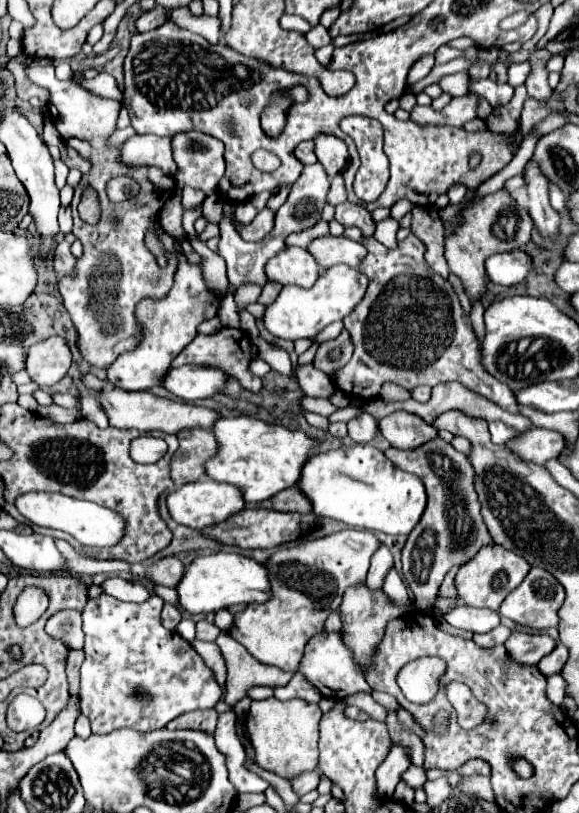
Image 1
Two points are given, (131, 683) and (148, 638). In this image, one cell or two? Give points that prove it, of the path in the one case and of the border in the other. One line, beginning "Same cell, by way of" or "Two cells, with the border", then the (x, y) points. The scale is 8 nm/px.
Same cell, by way of (158, 667)

